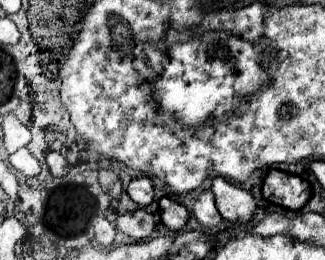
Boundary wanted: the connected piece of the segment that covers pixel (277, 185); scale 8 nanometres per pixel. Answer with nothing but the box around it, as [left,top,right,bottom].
[261,170,309,210]

